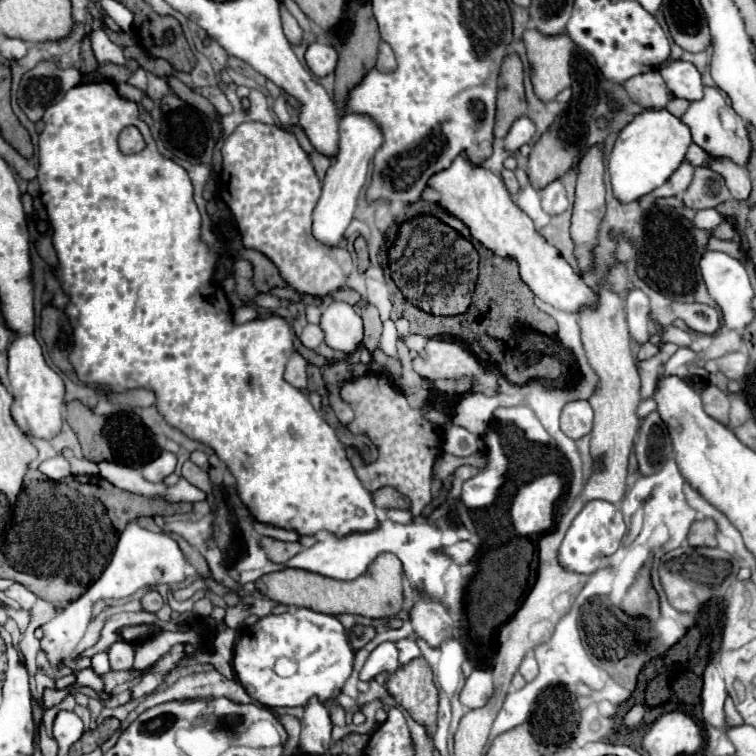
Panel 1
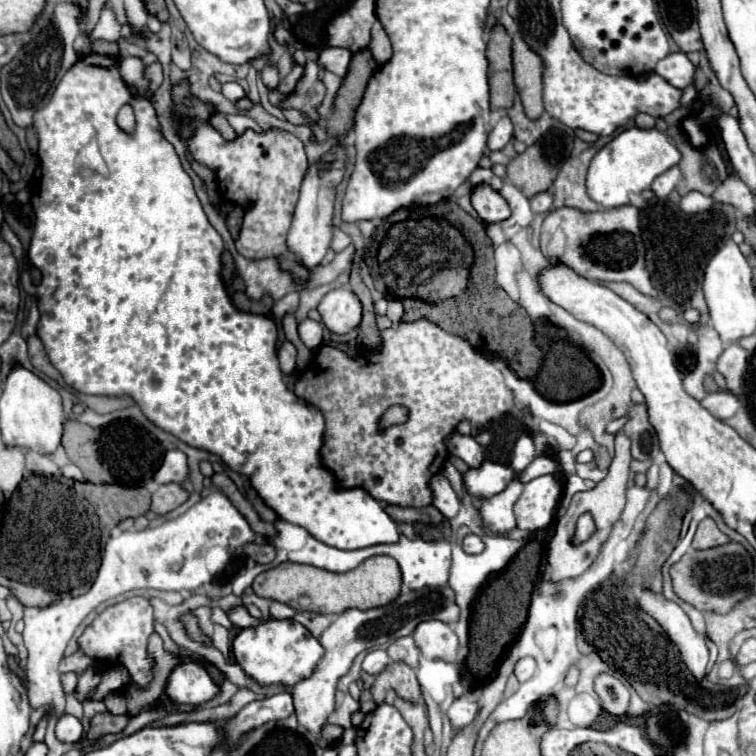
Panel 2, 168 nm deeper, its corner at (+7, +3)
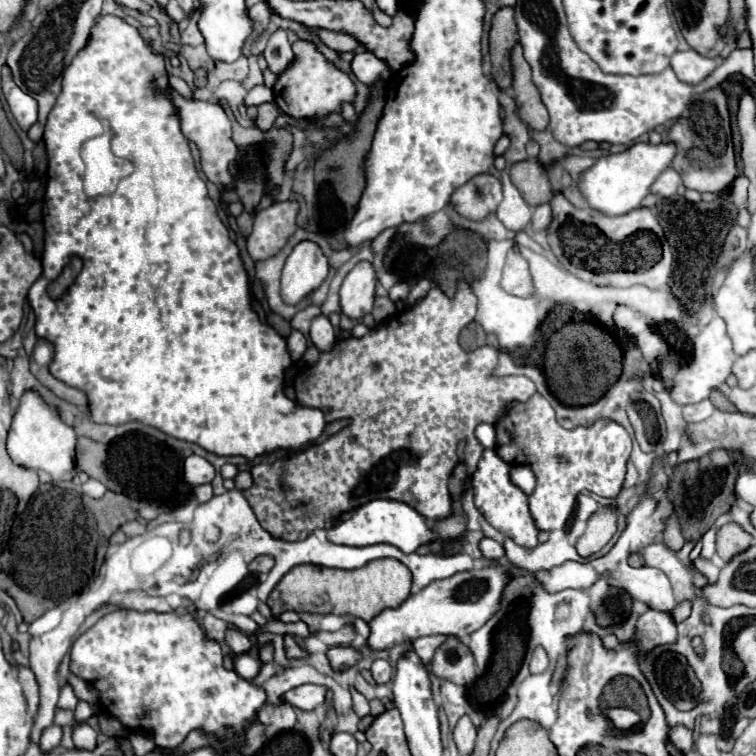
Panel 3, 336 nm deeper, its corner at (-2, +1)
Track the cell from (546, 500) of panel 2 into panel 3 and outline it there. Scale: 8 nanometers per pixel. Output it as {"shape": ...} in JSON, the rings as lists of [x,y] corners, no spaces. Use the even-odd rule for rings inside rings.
{"shape":[[[534,393],[526,403],[512,403],[508,415],[496,423],[496,453],[502,459],[526,459],[536,473],[538,483],[528,503],[540,531],[564,529],[572,517],[576,497],[584,489],[614,499],[624,481],[630,449],[632,439],[626,429],[610,419],[596,421],[588,429],[562,429],[556,423],[554,409],[540,393]],[[562,459],[568,459],[568,463]]]}

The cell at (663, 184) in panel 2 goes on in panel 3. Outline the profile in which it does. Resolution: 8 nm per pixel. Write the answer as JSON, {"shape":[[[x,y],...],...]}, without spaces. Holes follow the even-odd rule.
{"shape":[[[666,169],[652,185],[652,193],[654,195],[660,195],[660,197],[672,197],[678,189],[678,185],[682,183],[680,179],[680,173],[674,171],[674,169]]]}

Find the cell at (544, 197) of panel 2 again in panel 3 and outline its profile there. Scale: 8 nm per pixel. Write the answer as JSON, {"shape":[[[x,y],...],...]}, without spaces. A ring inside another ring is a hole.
{"shape":[[[544,203],[544,205],[534,207],[534,215],[532,215],[532,229],[534,229],[534,231],[540,231],[540,229],[548,227],[550,219],[552,219],[550,203]]]}

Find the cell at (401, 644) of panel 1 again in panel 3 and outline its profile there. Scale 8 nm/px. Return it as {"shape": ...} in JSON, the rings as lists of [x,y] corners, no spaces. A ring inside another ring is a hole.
{"shape":[[[430,635],[430,637],[418,637],[414,639],[410,645],[414,649],[414,653],[424,661],[424,665],[428,665],[432,661],[432,655],[436,651],[436,647],[440,647],[444,643],[444,635]]]}

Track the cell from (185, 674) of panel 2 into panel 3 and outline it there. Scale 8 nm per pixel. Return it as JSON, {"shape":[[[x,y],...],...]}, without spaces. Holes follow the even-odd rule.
{"shape":[[[186,601],[184,607],[180,607],[178,611],[174,613],[140,613],[140,611],[134,611],[134,609],[116,609],[108,615],[104,615],[102,619],[98,619],[86,633],[82,633],[74,645],[72,645],[72,651],[70,651],[70,671],[78,677],[82,677],[84,681],[88,681],[98,693],[100,693],[100,705],[102,705],[102,711],[120,719],[124,725],[128,725],[132,731],[152,731],[154,735],[154,741],[158,747],[164,747],[164,749],[174,749],[178,747],[184,737],[192,731],[192,729],[204,729],[208,733],[216,733],[218,737],[224,737],[228,733],[228,727],[236,729],[236,731],[242,731],[246,725],[252,723],[252,719],[256,717],[256,711],[264,705],[266,701],[266,695],[262,689],[250,685],[246,679],[242,679],[236,671],[226,671],[222,667],[222,651],[220,651],[220,645],[216,641],[208,641],[204,639],[204,631],[200,629],[200,625],[196,623],[196,619],[192,617],[192,611],[194,611],[194,603]]]}

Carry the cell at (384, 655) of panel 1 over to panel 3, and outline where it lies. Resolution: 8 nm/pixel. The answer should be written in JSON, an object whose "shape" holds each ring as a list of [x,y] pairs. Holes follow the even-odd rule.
{"shape":[[[376,659],[372,663],[370,671],[372,671],[372,677],[374,677],[376,683],[388,683],[392,679],[392,673],[394,673],[392,665],[386,659]]]}

